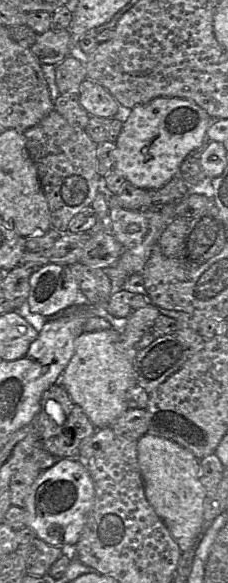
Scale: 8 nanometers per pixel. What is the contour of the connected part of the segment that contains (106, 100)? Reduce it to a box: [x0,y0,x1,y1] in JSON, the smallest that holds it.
[79,79,122,117]

